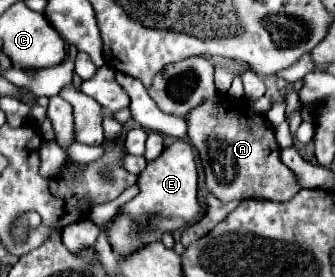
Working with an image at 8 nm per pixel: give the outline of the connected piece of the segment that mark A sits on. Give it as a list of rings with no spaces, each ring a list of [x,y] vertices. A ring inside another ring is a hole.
[[[218,95],[216,103],[204,103],[188,113],[188,137],[200,153],[206,187],[222,203],[242,199],[266,199],[284,203],[292,199],[302,185],[296,175],[280,161],[280,147],[274,131],[264,117],[258,117],[248,103],[232,101],[228,95]]]

